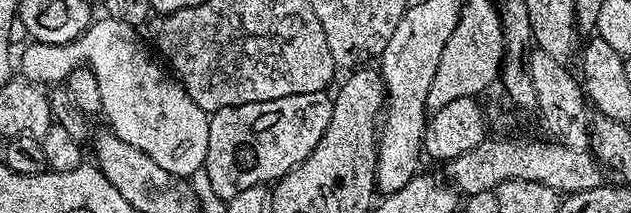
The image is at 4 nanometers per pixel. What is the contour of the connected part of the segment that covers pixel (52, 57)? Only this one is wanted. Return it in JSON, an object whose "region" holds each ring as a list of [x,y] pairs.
{"region":[[[108,18],[94,19],[89,29],[77,40],[66,44],[38,44],[29,45],[19,52],[19,72],[26,80],[42,86],[57,86],[68,81],[69,77],[79,68],[90,68],[95,74],[95,82],[99,82],[99,98],[101,112],[109,119],[108,127],[127,146],[135,146],[147,158],[151,158],[167,174],[182,178],[191,178],[195,170],[204,168],[207,158],[207,138],[209,137],[210,113],[205,112],[195,102],[191,102],[191,94],[183,90],[176,79],[156,59],[145,53],[145,44],[137,37],[138,29],[127,22],[115,22]]]}

